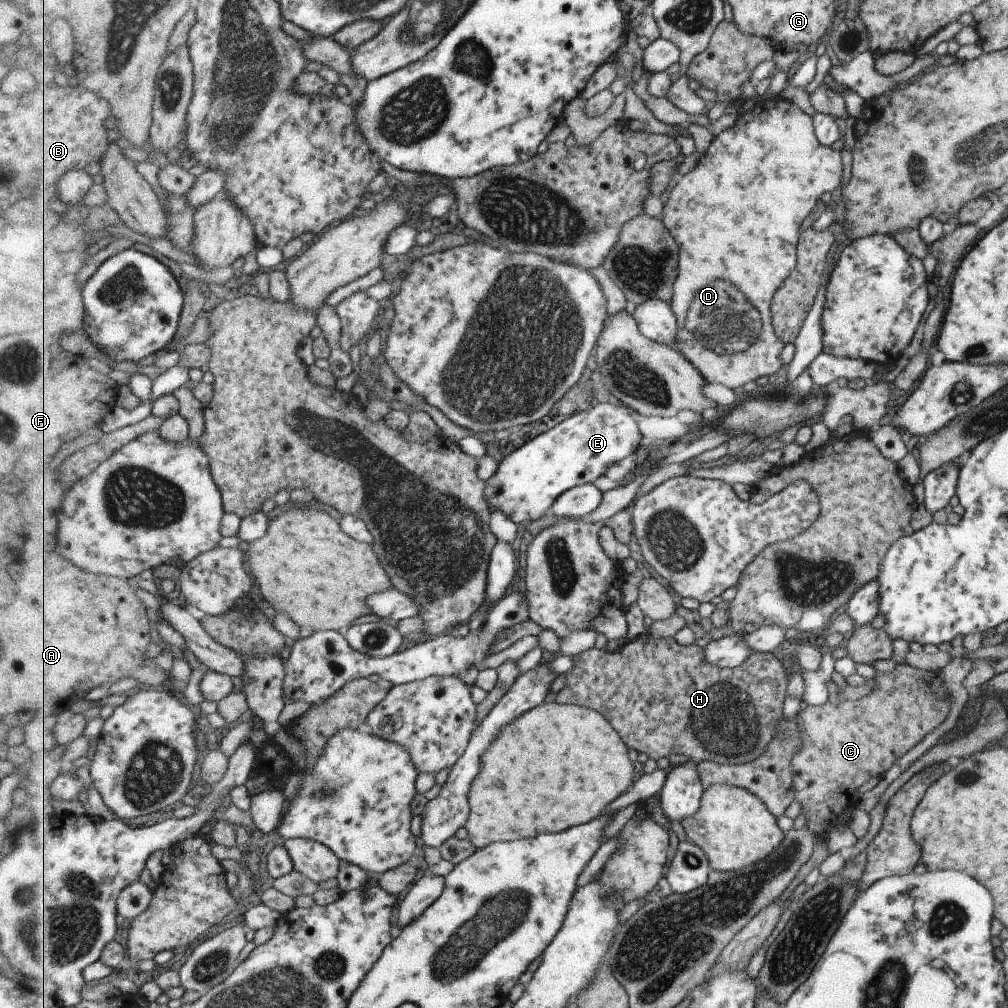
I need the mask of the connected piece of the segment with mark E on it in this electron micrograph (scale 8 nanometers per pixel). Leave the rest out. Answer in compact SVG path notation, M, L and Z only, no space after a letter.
M623 399L618 404L602 402L586 412L580 412L572 418L541 434L536 440L529 442L520 450L513 451L501 462L499 472L487 481L486 496L493 504L493 510L500 510L508 514L516 524L527 525L530 522L541 519L553 510L556 501L568 490L578 486L592 484L598 478L608 474L608 470L616 464L629 462L632 454L644 450L646 444L651 444L642 434L640 422L630 410L630 405Z

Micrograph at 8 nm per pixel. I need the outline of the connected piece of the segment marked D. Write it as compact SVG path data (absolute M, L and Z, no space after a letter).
M782 98L764 100L756 104L744 114L738 115L738 120L733 127L722 131L716 136L710 148L702 156L701 161L694 170L683 176L681 181L672 190L669 201L666 203L663 221L666 223L672 236L676 237L680 244L681 261L680 276L675 284L675 297L672 302L676 316L679 318L680 330L678 332L678 349L685 354L701 371L710 382L718 382L730 386L737 392L742 387L756 383L762 376L769 376L772 380L781 379L788 369L787 364L782 364L782 354L786 350L786 342L778 336L773 321L773 300L778 290L785 285L788 277L796 270L799 263L799 246L802 238L802 222L816 206L818 198L824 192L834 193L834 188L840 184L842 176L842 156L838 148L834 146L822 146L816 140L812 130L812 118L802 112L800 103L788 101Z

